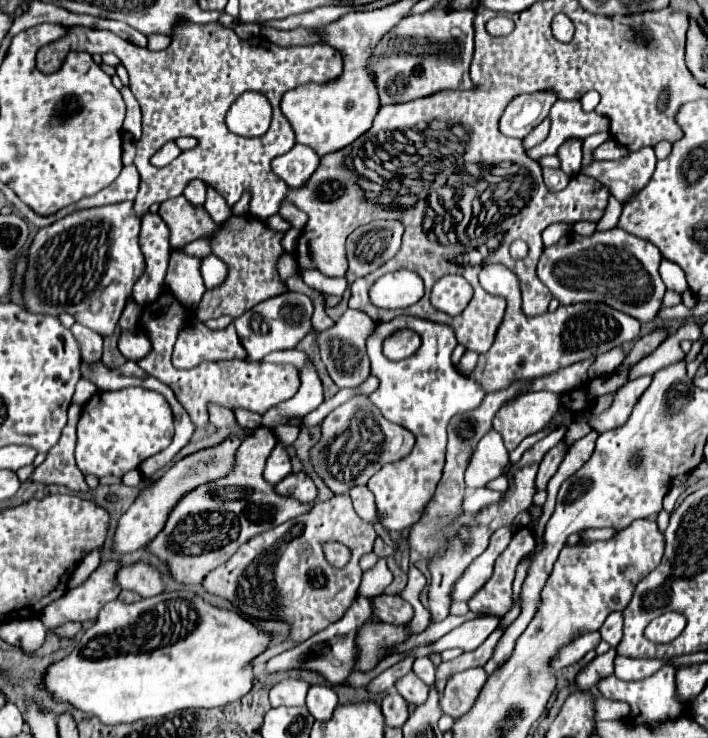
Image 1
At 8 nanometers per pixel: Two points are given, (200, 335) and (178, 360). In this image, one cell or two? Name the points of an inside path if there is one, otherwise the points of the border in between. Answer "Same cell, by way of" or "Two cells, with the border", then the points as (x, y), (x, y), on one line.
Same cell, by way of (191, 341), (184, 361)

